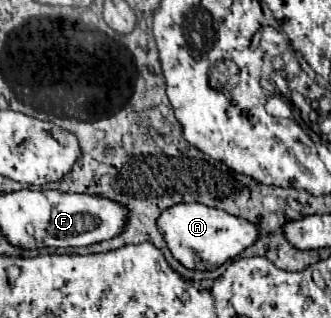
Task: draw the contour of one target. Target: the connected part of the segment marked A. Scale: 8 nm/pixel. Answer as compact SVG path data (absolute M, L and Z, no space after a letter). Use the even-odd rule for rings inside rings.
M177 203L167 207L157 219L159 231L163 231L163 239L171 251L171 255L187 269L209 271L221 267L225 261L237 257L243 249L255 243L259 231L249 221L241 217L229 215L221 209L207 207L201 203Z

